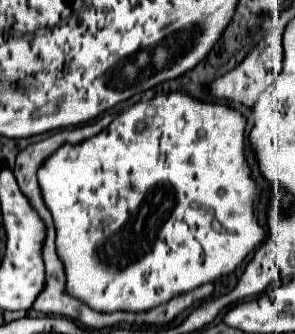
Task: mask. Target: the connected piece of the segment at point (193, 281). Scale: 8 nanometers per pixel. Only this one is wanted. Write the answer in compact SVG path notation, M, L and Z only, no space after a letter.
M184 93L158 95L150 101L140 101L116 117L100 135L84 141L82 145L62 145L38 171L38 183L44 195L44 201L54 217L56 225L56 247L58 255L66 267L66 293L84 301L94 311L112 313L112 311L148 311L156 305L170 301L174 295L192 291L204 283L212 283L218 277L232 273L242 259L258 247L266 231L260 227L254 203L258 197L256 183L250 177L250 167L246 161L246 141L244 141L244 117L232 107L218 103L200 103Z

